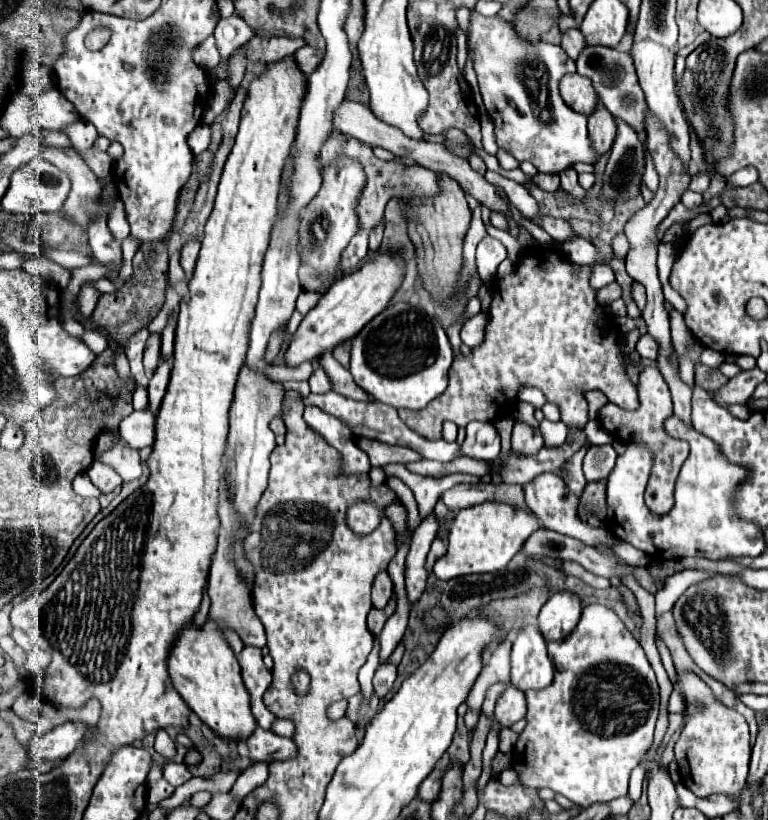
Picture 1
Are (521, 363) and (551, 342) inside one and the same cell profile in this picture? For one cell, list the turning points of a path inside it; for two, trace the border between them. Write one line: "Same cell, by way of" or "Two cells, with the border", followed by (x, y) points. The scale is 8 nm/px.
Same cell, by way of (540, 359)

